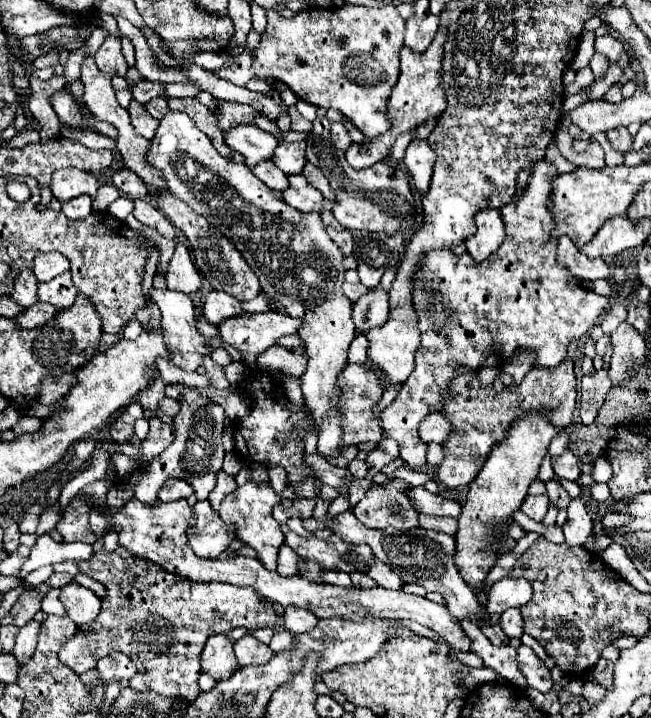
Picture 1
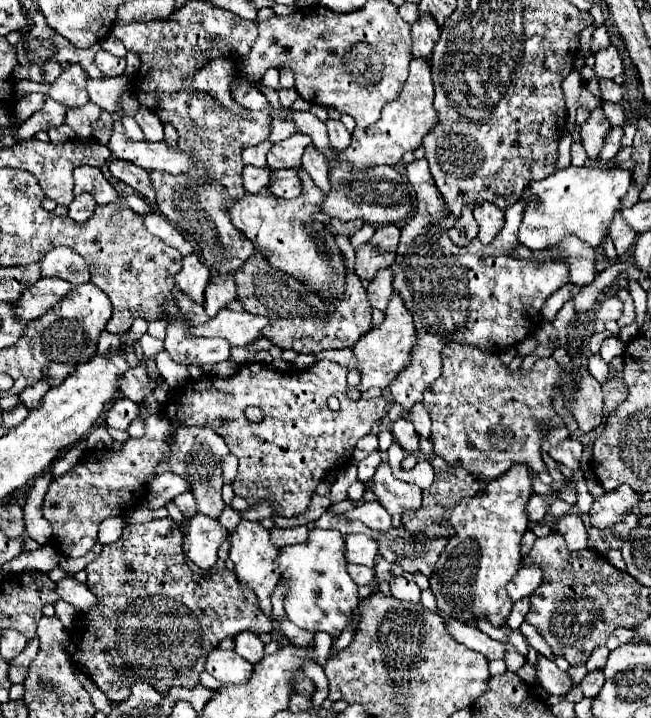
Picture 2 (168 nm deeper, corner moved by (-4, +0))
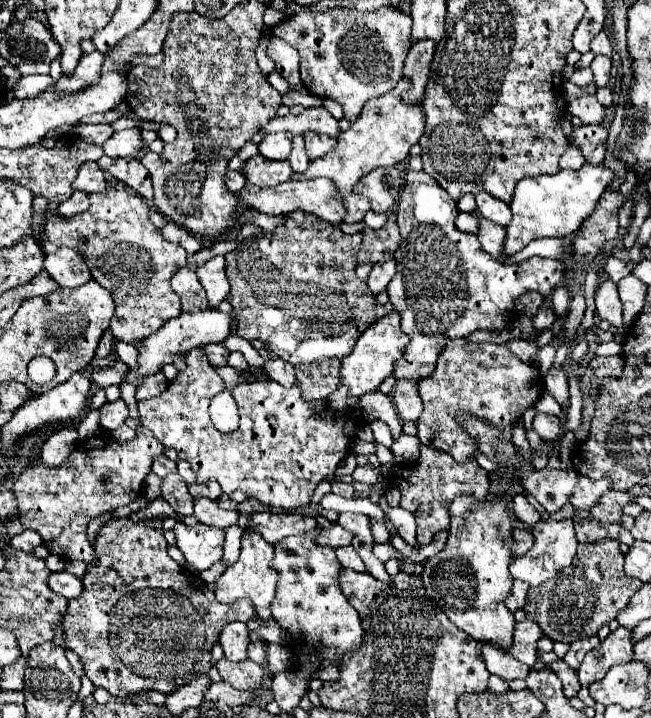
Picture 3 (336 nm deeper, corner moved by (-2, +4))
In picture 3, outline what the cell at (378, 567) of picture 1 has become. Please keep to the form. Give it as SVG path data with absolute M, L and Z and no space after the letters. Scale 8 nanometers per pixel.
M335 524L329 530L323 530L321 536L317 538L319 544L323 546L331 546L331 548L339 548L339 546L347 546L351 542L351 532L343 530L339 524Z

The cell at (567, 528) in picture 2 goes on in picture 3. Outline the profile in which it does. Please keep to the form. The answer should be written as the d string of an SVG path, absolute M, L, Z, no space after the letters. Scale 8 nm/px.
M545 520L545 522L537 522L533 526L533 538L535 538L535 546L525 554L525 556L517 556L513 558L509 570L511 576L517 580L527 582L529 586L539 586L545 580L553 578L561 568L571 566L575 552L577 552L577 538L575 538L575 530L573 530L573 520Z

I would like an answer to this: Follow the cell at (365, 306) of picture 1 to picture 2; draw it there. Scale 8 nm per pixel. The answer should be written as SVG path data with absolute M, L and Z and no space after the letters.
M383 268L375 274L375 278L369 282L367 286L367 294L369 294L369 302L373 308L379 308L379 310L387 310L387 302L393 294L393 272L391 268Z

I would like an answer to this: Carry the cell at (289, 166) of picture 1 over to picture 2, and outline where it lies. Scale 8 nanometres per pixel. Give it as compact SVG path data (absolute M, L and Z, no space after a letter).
M299 132L291 134L289 138L277 142L267 152L267 166L273 170L301 166L301 156L309 144L311 144L311 138L307 134L299 134Z

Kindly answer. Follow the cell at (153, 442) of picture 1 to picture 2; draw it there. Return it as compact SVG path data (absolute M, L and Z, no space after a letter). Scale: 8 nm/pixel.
M155 414L155 416L147 418L147 434L143 438L129 438L127 442L123 442L119 454L113 448L109 448L109 450L91 448L79 458L79 462L67 474L63 474L51 482L47 496L43 500L43 516L51 522L51 528L53 528L51 544L59 554L71 556L71 558L85 556L95 546L97 528L107 516L123 516L125 512L129 512L145 502L147 486L149 486L151 476L155 474L157 464L167 462L171 456L169 444L165 444L167 430L169 430L169 420L161 414Z

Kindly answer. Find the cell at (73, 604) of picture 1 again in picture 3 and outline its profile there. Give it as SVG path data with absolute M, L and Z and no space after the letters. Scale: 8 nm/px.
M53 572L49 576L49 588L53 592L57 592L57 594L61 594L61 596L71 600L71 598L77 598L81 594L83 584L81 584L79 578L75 578L69 572Z

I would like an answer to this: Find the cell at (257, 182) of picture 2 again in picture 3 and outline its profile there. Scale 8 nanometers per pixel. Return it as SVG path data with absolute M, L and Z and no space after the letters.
M229 170L225 178L227 178L227 188L229 188L231 192L243 190L243 186L245 186L245 182L247 182L247 178L245 178L239 170Z

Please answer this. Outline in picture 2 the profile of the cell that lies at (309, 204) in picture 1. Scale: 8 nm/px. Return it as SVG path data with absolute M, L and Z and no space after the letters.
M271 170L271 182L269 182L271 194L277 198L297 198L301 194L301 182L297 178L297 170Z

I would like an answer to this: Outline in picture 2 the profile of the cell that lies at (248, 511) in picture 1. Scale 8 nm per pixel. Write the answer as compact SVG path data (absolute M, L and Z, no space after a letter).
M241 520L235 534L231 534L231 554L229 558L235 564L235 574L237 580L241 584L241 588L249 588L257 594L259 600L259 608L263 614L271 616L271 594L281 578L281 574L277 574L277 566L275 566L275 558L277 558L277 548L271 544L269 540L269 530L265 526L261 526L259 522L247 522Z

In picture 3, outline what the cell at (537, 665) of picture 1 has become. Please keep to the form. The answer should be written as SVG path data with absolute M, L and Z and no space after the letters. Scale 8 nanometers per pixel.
M555 660L555 662L551 662L549 664L551 666L551 670L557 674L557 678L563 682L563 694L567 696L567 698L571 698L571 696L575 696L577 692L579 692L579 680L577 680L577 672L575 670L571 670L563 660Z

